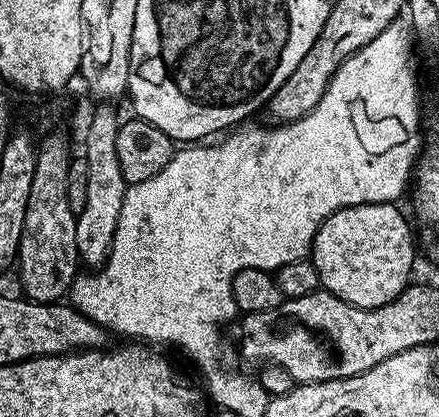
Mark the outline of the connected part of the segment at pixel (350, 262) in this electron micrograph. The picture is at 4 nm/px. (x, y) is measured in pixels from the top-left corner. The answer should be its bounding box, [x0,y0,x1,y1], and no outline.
[309,202,415,310]

